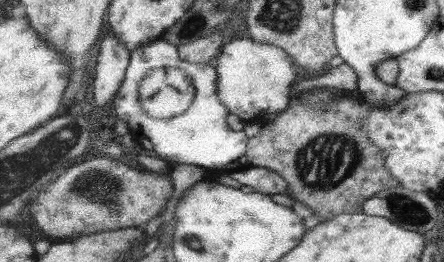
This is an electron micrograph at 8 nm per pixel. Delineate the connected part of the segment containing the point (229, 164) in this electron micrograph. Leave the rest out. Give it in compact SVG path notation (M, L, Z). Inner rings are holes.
M159 38L156 41L152 41L131 51L131 64L128 66L127 75L111 105L115 108L117 119L129 122L131 139L142 149L155 152L162 160L167 161L170 165L173 165L172 161L176 161L176 163L192 164L204 169L220 169L223 173L230 173L235 168L244 168L246 166L244 161L249 139L244 131L234 131L226 121L228 120L229 114L228 107L222 105L222 101L218 97L218 76L216 66L212 67L208 63L190 63L180 57L178 47ZM159 67L177 67L178 69L183 69L192 78L197 89L193 104L182 115L172 117L172 119L162 120L150 117L150 114L144 109L140 99L140 86L142 81L146 79L146 76L153 69L158 69Z

